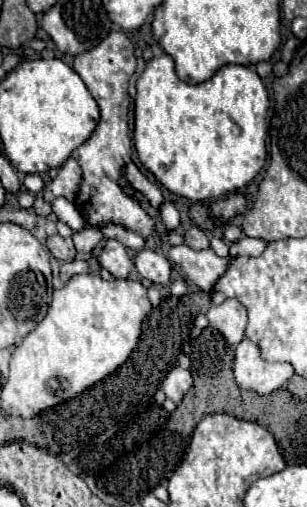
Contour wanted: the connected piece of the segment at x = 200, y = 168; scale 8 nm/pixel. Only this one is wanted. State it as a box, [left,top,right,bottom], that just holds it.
[135,54,269,200]

